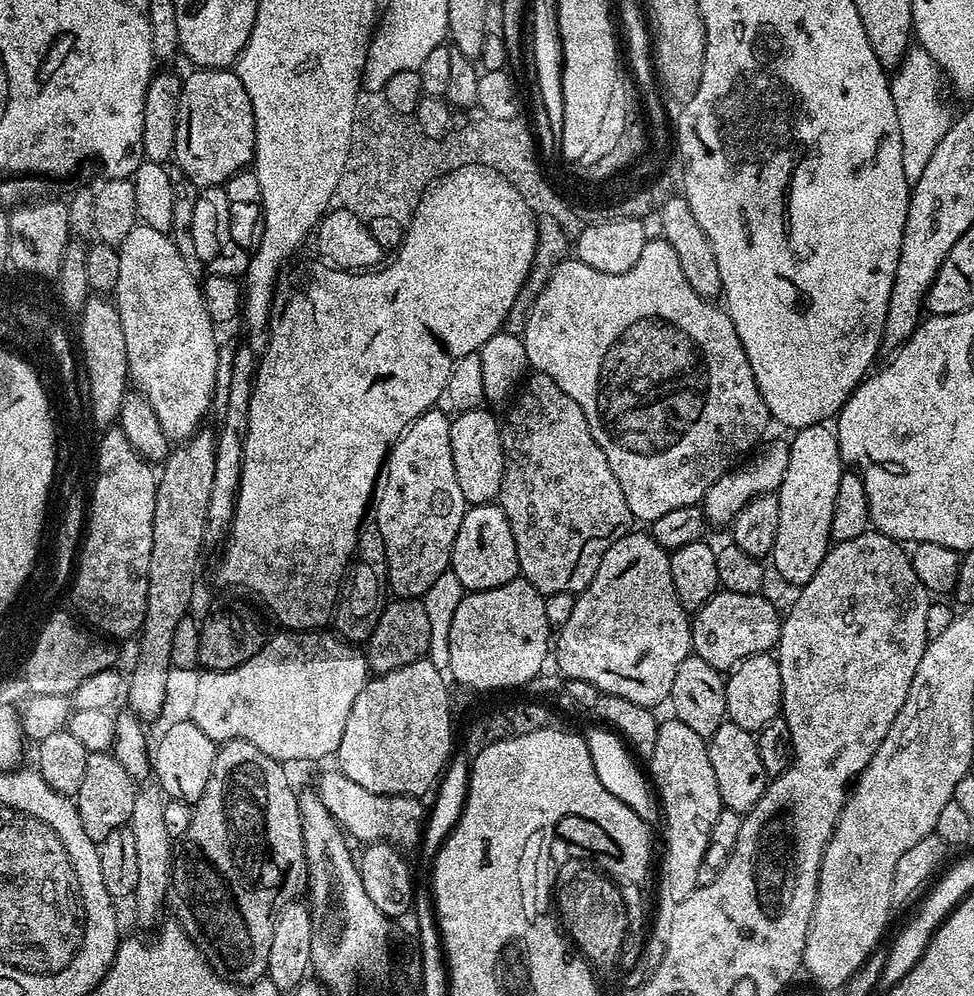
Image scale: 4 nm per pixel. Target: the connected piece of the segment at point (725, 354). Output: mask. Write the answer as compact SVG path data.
M650 238L646 246L642 246L638 262L634 262L634 266L626 270L626 274L602 274L602 270L594 270L594 266L586 266L575 258L561 261L543 281L529 311L522 335L529 365L536 372L554 378L554 382L558 382L558 386L562 386L562 390L570 394L570 398L574 398L578 406L582 406L590 434L594 434L594 442L602 446L602 454L606 454L606 462L610 462L610 470L614 478L618 478L618 486L622 486L626 506L630 506L630 514L637 521L651 522L662 518L662 514L669 510L678 510L678 506L700 504L709 486L722 478L737 461L747 457L765 439L764 431L770 425L770 417L766 402L758 390L758 382L754 382L750 358L746 358L746 350L742 350L742 342L738 342L738 330L734 330L734 322L727 311L720 306L715 308L716 306L713 301L702 299L694 292L690 282L686 282L686 274L682 274L682 266L678 266L678 254L670 250L668 243L662 238Z

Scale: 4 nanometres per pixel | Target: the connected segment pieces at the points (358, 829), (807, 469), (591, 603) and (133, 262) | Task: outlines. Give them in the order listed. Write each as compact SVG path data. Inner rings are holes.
M339 770L322 773L316 780L314 791L322 806L330 810L332 817L340 823L341 828L353 841L364 840L365 845L383 842L393 846L404 846L400 844L416 846L421 843L426 808L420 805L421 801L415 796L374 794L374 790L358 786L358 782L346 778L346 774L342 774Z
M827 423L806 426L793 436L796 437L791 437L788 445L790 462L786 462L786 474L782 474L778 489L778 536L774 538L770 561L786 583L802 586L818 574L818 566L822 566L828 553L834 497L846 465L838 450L835 431Z
M639 530L627 532L625 536L618 538L618 542L614 542L614 546L610 546L610 550L606 550L606 554L602 554L602 562L598 562L598 574L594 574L594 582L590 582L587 590L576 596L574 610L566 626L559 628L554 636L554 660L556 656L556 664L560 667L561 677L590 682L590 686L594 686L605 696L626 698L629 702L638 702L638 706L651 709L655 709L656 704L662 703L663 700L665 703L671 697L674 674L678 671L678 666L682 666L682 662L692 652L692 625L689 613L680 605L680 599L674 590L674 582L670 578L669 555L669 549L658 546L658 542L654 542L651 534L647 531L639 532Z
M137 223L118 248L122 254L118 258L118 286L114 303L122 322L122 332L126 334L128 375L138 391L147 396L150 406L154 406L154 414L158 414L158 422L162 422L162 430L169 441L186 441L203 425L200 423L204 415L214 408L216 375L220 372L217 329L210 314L206 314L201 285L192 277L195 276L193 269L186 266L169 233L150 230L150 226Z

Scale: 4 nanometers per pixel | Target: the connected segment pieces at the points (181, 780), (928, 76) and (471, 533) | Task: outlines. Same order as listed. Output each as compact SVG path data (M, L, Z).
M190 718L183 719L174 721L161 734L160 741L157 744L155 741L154 747L150 752L152 758L151 775L154 777L161 793L167 799L184 800L187 804L193 805L198 798L202 798L202 790L206 790L206 782L210 782L210 770L214 767L214 758L216 757L218 744L217 741L206 738L206 734L202 734L202 730L198 730L198 726L194 726L194 722Z
M919 46L909 47L903 62L896 65L890 76L894 110L898 110L898 130L902 130L902 170L909 186L922 178L934 154L934 146L938 146L950 123L950 116L940 105L940 80L942 84L942 70Z
M499 503L474 504L465 511L462 526L458 526L458 538L454 538L450 570L468 592L494 590L520 576L514 534L510 534L510 522L506 522Z

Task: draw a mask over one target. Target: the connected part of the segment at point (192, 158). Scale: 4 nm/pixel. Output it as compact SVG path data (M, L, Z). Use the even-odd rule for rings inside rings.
M195 69L193 73L184 76L180 94L180 109L178 110L177 118L177 138L176 151L174 155L175 162L178 165L179 171L183 172L189 180L195 182L200 188L215 188L228 183L228 180L234 174L245 171L253 163L256 155L256 131L254 130L254 110L250 106L250 94L246 94L246 86L242 86L242 82L231 69Z

